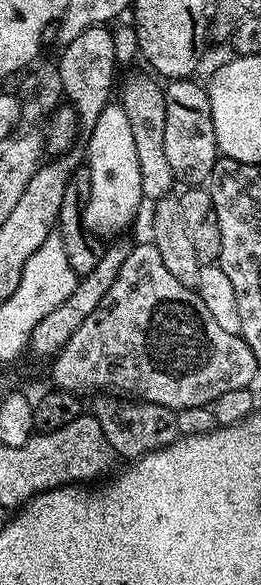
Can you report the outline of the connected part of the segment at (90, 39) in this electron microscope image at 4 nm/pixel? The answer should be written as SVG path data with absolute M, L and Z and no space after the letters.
M95 27L85 29L77 39L60 49L61 60L56 61L59 75L62 78L64 99L72 104L81 123L82 133L89 133L99 122L99 114L114 99L115 80L113 75L119 71L113 32L108 27Z

